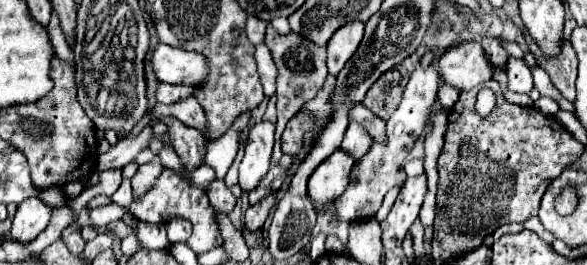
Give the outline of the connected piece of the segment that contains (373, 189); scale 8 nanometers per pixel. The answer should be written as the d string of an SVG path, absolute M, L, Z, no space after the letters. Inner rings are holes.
M418 60L416 70L412 72L412 76L406 84L398 110L386 120L386 142L372 144L368 154L360 162L354 164L354 168L350 172L350 184L344 190L344 194L332 202L338 222L354 222L354 220L362 220L362 218L372 218L378 212L384 194L390 188L404 186L406 172L402 166L404 166L404 160L410 154L414 142L424 132L424 128L430 124L434 104L436 104L438 84L440 84L440 76L438 76L436 68L432 64L428 64L424 68L422 62Z

